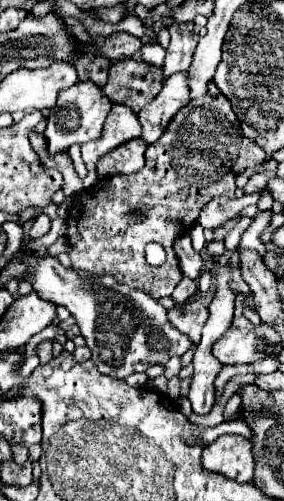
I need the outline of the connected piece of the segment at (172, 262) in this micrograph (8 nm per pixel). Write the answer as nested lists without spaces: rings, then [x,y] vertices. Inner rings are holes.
[[[211,83],[207,97],[193,99],[193,103],[185,105],[171,119],[163,137],[147,147],[141,171],[99,179],[95,189],[91,187],[75,197],[75,205],[67,217],[67,241],[73,267],[79,271],[109,273],[119,283],[143,289],[153,299],[171,295],[183,279],[171,247],[173,241],[187,231],[189,225],[195,225],[199,209],[211,201],[211,197],[235,197],[235,177],[247,167],[265,161],[267,155],[261,147],[243,135],[227,97]],[[249,151],[255,151],[255,157],[251,157]],[[191,163],[195,181],[191,181]],[[135,209],[143,211],[145,217],[133,217],[131,213]],[[151,241],[161,243],[167,251],[167,261],[159,267],[151,267],[145,261],[145,245]]]

